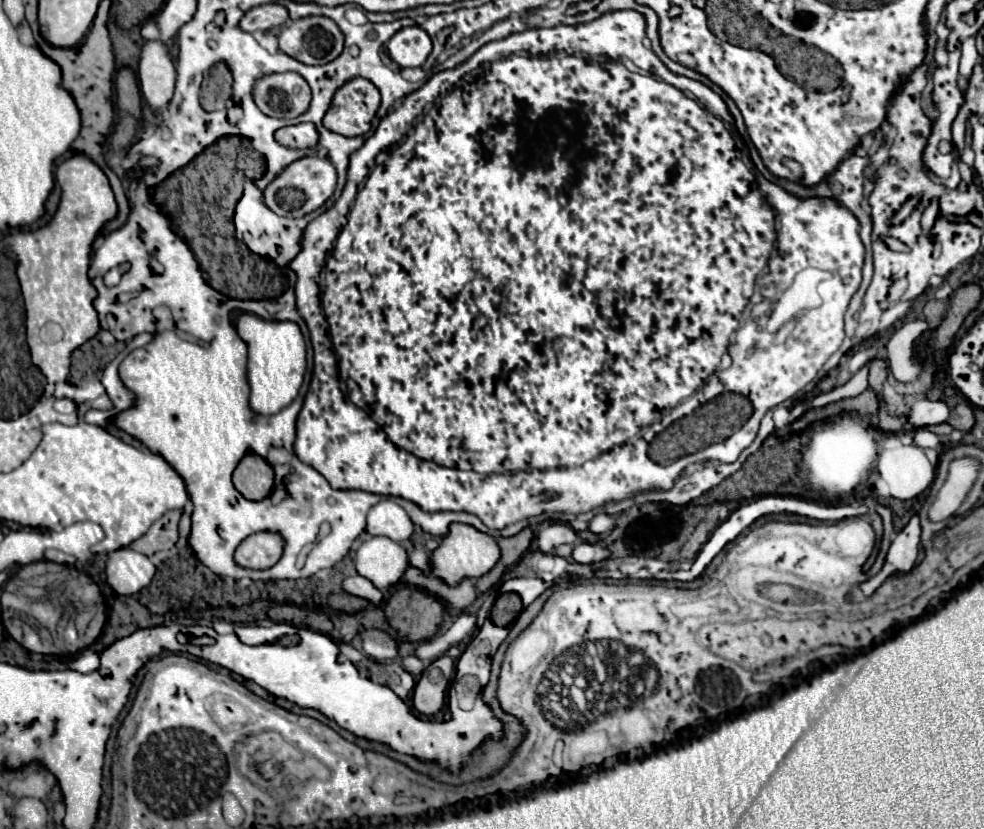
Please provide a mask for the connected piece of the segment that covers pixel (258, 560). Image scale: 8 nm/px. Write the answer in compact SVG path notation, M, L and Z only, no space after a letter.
M255 533L235 551L235 563L245 569L269 569L283 553L283 539L277 533Z

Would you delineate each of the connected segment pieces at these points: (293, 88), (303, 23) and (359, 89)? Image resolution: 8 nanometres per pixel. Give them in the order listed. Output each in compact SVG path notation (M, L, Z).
M271 73L255 81L253 99L265 115L293 119L307 111L311 89L299 73Z
M329 17L287 21L279 31L279 49L305 65L323 65L343 51L343 33Z
M363 77L349 79L333 95L331 109L323 117L323 125L345 137L363 135L371 129L371 119L375 117L379 103L379 89L371 81Z

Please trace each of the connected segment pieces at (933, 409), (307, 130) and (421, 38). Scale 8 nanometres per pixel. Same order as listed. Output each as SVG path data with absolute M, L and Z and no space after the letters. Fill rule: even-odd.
M919 399L911 405L907 413L907 423L913 429L921 429L927 425L939 425L945 423L949 417L949 407L943 401L929 401L929 399Z
M297 123L297 125L289 125L289 127L281 127L275 133L275 139L289 147L289 149L307 149L307 147L315 147L319 141L319 133L315 131L313 123Z
M419 25L399 29L387 43L389 57L403 67L421 67L431 53L431 37Z

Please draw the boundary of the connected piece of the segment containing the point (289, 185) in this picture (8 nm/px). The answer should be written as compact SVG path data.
M303 157L287 165L263 191L263 203L281 217L303 217L321 207L335 191L337 173L329 159Z

